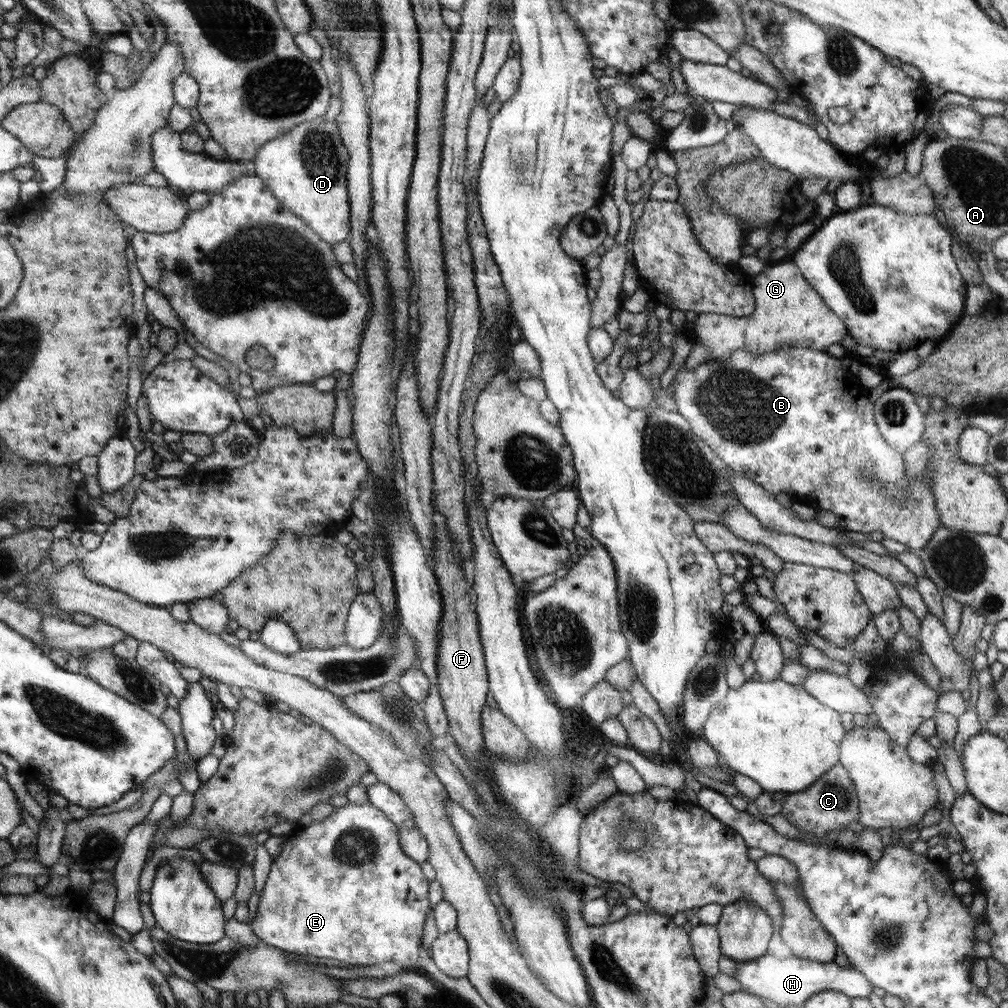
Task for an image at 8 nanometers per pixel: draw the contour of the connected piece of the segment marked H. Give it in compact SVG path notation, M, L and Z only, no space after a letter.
M764 956L752 962L740 962L733 974L742 985L746 993L764 1000L772 1000L778 1006L802 1006L814 994L825 990L836 990L840 993L854 997L869 997L874 986L867 981L861 972L851 964L842 960L820 963L818 961L802 960L802 958L784 958L778 960L774 956Z

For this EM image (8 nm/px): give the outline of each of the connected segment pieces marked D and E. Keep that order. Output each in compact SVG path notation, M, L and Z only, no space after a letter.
M326 115L294 126L294 130L265 142L254 157L255 175L266 182L273 194L287 209L305 219L327 243L335 245L350 238L352 202L347 186L347 167L351 156L338 132L336 121L326 120Z
M350 803L343 808L334 808L330 817L316 822L312 825L297 826L291 835L286 837L282 853L278 854L276 860L271 864L270 873L266 880L264 889L262 890L262 899L257 913L248 922L254 934L266 942L266 944L280 949L282 951L294 952L297 955L310 955L318 958L330 958L344 962L344 964L352 964L359 966L368 966L379 964L382 962L394 961L400 965L401 970L414 970L416 962L418 962L418 954L420 954L420 936L422 936L422 926L426 922L426 916L432 910L432 904L428 900L428 880L424 878L420 863L414 859L410 859L402 850L400 839L398 838L398 827L386 817L384 813L370 803L356 805Z

